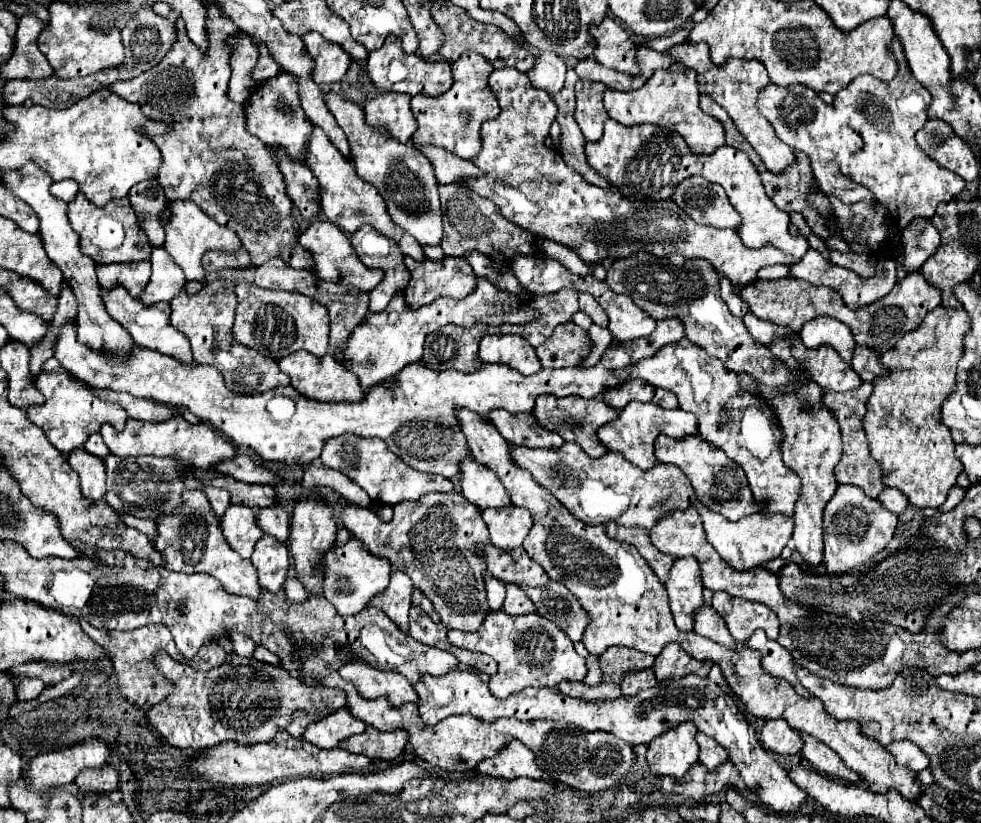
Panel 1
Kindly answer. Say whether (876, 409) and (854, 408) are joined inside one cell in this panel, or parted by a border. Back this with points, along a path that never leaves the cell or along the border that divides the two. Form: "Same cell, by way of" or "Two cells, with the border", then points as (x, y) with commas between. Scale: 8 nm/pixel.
Two cells, with the border (872, 383), (873, 393), (869, 396), (869, 399), (867, 400), (866, 414), (863, 418), (863, 430), (865, 430), (865, 436), (869, 441), (870, 449)

